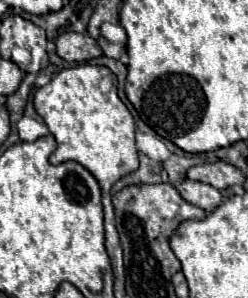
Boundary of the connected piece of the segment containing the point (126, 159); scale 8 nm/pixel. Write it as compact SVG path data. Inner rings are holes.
M76 65L62 69L48 85L34 95L38 115L58 141L50 163L76 161L84 165L102 187L102 203L110 203L110 187L120 177L138 169L138 151L134 143L134 117L118 97L116 75L104 65Z

